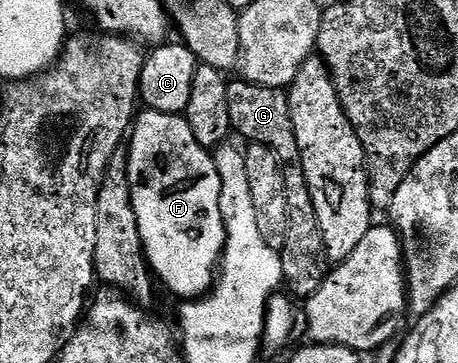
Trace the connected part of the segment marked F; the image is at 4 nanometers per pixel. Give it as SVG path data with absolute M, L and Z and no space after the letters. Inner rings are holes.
M147 109L135 116L126 150L128 184L134 213L138 217L144 258L159 282L161 279L174 294L181 295L181 300L191 301L212 285L224 251L225 229L220 205L222 181L218 177L213 152L194 137L184 115L163 115Z

